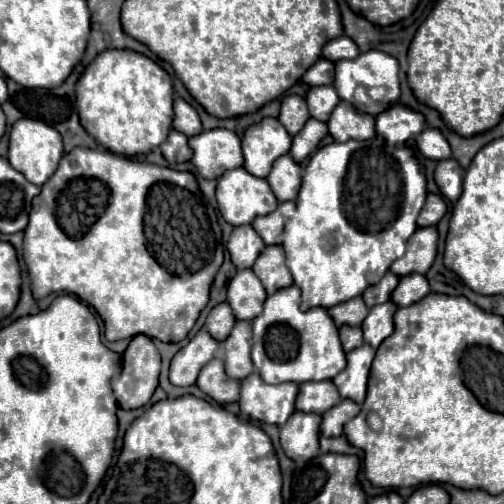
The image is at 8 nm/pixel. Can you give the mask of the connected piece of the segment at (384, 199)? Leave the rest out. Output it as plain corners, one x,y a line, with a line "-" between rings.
375,138
369,142
333,142
319,148
305,168
297,210
287,220
283,236
287,268
291,270
293,282
301,292
301,310
307,311
317,306
331,308
361,296
367,286
377,284
393,260
403,256
405,244
407,252
407,240
411,234
415,236
415,220
425,204
425,196
427,188
423,170
415,154
405,146
391,146
385,140

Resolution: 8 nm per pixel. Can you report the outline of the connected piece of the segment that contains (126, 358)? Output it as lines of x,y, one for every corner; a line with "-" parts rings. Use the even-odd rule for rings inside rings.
143,334
135,336
123,354
121,376
113,382
119,408
133,410
145,406
157,388
159,368
161,356
151,338

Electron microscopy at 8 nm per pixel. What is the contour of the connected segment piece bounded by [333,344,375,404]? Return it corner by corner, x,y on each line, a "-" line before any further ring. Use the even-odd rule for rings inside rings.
363,344
361,348
347,352
347,368
333,378
333,384
339,388
341,398
355,400
357,404
365,400
367,376
369,376
373,356
375,350
369,344

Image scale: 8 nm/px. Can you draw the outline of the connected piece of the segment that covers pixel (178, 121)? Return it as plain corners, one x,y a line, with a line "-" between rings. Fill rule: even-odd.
175,98
175,118
173,118
173,128
177,132
183,132
185,136
197,136
201,132
201,120
197,112
183,100

